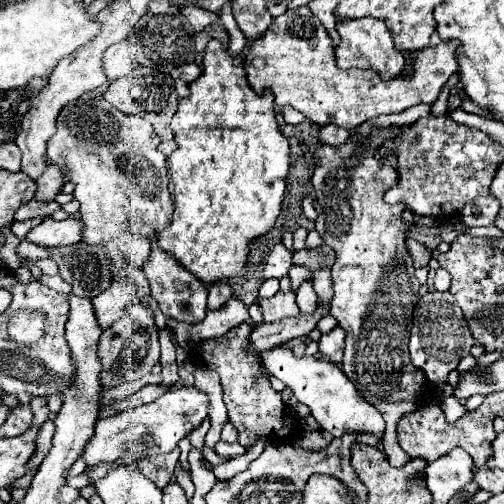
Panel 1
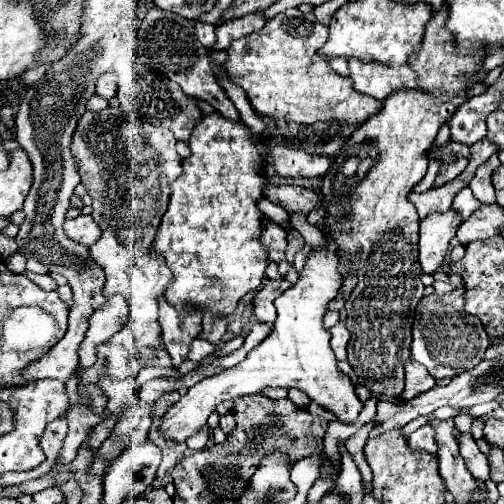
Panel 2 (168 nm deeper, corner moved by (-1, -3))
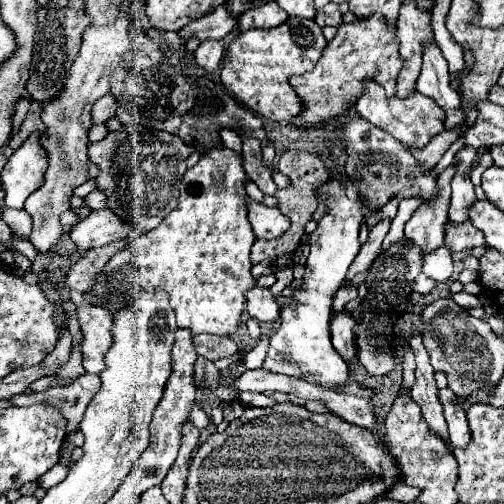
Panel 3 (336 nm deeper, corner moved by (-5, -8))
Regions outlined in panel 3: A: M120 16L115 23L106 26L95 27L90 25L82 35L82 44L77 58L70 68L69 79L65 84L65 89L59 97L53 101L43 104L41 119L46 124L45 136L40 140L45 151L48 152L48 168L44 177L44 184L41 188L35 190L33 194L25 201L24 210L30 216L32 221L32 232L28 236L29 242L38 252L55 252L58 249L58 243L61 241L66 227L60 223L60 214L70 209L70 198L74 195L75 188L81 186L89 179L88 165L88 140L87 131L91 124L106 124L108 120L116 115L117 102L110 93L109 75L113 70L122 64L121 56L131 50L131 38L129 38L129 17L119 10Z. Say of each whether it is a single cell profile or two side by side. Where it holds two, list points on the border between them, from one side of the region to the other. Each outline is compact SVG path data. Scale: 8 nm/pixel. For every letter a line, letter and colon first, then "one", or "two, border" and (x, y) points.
A: two, border (109, 93), (105, 93), (92, 105), (90, 110), (92, 122)

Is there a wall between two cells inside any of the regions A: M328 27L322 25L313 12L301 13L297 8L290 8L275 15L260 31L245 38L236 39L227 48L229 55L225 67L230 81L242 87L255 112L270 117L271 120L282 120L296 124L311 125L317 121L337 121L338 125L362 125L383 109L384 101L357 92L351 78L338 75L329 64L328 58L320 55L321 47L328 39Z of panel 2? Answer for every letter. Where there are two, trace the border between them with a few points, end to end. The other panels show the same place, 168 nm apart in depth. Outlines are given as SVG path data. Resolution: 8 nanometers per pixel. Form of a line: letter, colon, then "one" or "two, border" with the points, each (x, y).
A: one

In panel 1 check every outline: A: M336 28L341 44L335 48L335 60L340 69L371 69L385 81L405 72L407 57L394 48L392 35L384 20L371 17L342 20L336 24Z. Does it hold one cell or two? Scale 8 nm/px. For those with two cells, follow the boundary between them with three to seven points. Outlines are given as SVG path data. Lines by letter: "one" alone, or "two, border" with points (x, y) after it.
A: one

